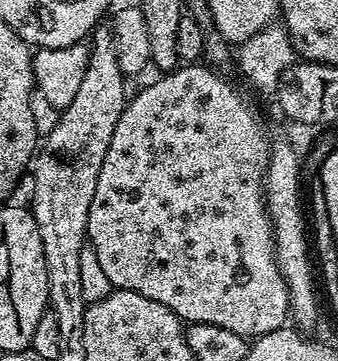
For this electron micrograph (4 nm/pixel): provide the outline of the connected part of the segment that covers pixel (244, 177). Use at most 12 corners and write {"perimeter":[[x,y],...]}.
{"perimeter":[[189,62],[132,93],[88,247],[114,289],[286,323],[271,139]]}

